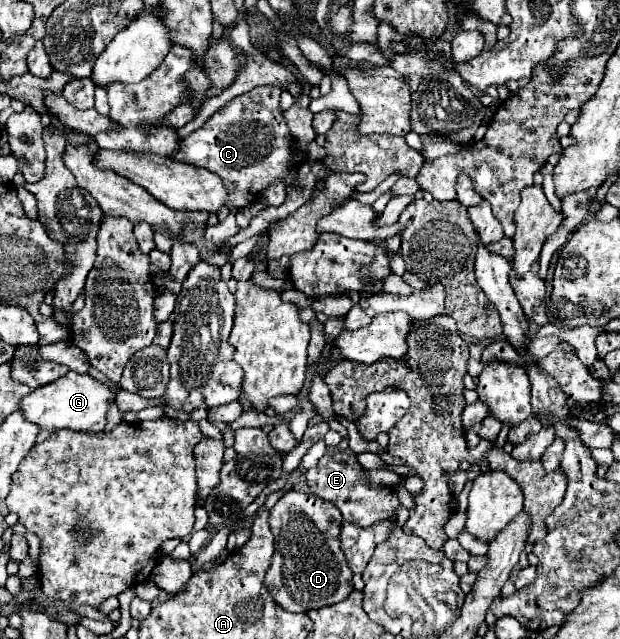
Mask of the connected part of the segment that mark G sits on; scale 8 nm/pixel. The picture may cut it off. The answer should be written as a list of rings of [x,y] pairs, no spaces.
[[[70,370],[62,378],[50,382],[48,386],[32,390],[28,396],[24,396],[20,408],[30,418],[30,422],[36,422],[38,426],[42,426],[42,430],[54,432],[60,428],[72,428],[72,430],[102,432],[106,424],[106,412],[114,400],[116,392],[112,390],[112,386],[92,378],[90,374],[76,374]]]

